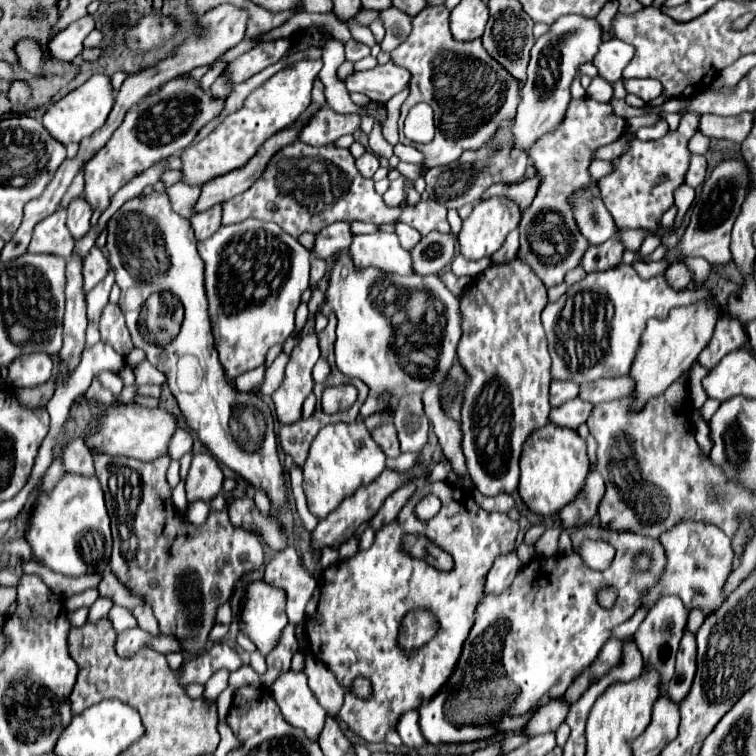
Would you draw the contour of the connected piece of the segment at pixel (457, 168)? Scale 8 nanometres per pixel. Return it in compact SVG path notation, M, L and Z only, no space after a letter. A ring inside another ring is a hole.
M514 118L504 122L504 126L500 126L500 130L496 130L496 134L484 146L480 146L480 150L468 150L456 162L448 164L448 166L430 168L424 176L428 196L432 200L440 202L442 206L446 206L448 210L450 208L458 210L464 204L480 202L482 194L492 184L498 184L498 182L514 184L514 182L522 180L526 166L528 166L528 156L520 154L520 158L512 158L512 142L510 142L512 140L512 122L514 122Z

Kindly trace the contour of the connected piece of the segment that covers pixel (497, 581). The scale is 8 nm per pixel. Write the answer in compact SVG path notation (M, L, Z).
M508 552L508 554L502 554L494 560L494 566L492 570L488 572L488 580L486 580L486 594L490 592L504 592L508 590L508 586L512 584L512 580L516 578L516 574L520 572L522 568L522 562L520 558L516 556L516 552Z

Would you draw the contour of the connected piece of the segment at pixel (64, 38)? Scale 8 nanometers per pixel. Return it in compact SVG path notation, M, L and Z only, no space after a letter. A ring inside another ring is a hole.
M86 16L74 24L70 24L66 30L62 30L58 36L54 36L48 42L48 56L58 62L72 62L76 56L82 54L84 38L94 30L92 16Z

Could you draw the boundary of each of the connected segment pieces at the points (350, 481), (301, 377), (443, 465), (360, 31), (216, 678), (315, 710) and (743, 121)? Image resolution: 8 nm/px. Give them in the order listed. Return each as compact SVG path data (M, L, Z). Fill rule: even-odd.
M362 420L350 422L350 424L328 424L320 434L316 434L308 460L304 464L304 494L308 498L308 508L310 512L318 518L324 520L348 494L354 494L356 488L362 484L368 484L378 478L378 474L386 466L386 456L380 450L380 446L374 442L372 434L366 430Z
M310 330L308 334L302 336L300 344L292 350L290 362L286 366L284 382L272 396L280 424L294 424L302 418L302 404L314 388L312 368L318 358L320 358L318 336L314 330Z
M442 458L442 460L430 470L430 478L428 478L428 482L446 480L450 472L452 472L452 464L450 464L450 460L448 460L448 458Z
M348 20L348 26L350 26L350 32L352 32L352 38L354 38L354 40L358 40L358 42L370 46L370 48L378 44L378 40L374 38L374 34L372 34L370 28L366 28L366 26L358 26L358 24L352 24L352 20Z
M218 670L218 672L206 682L204 698L206 698L206 700L216 700L218 694L228 686L228 676L230 676L228 670Z
M288 670L280 674L280 678L270 686L270 692L280 706L284 720L304 730L308 738L318 742L320 730L324 728L326 720L326 710L310 692L306 684L306 674Z
M704 114L700 118L700 130L708 138L728 138L740 144L748 136L748 130L752 130L752 114L738 114L730 118Z

